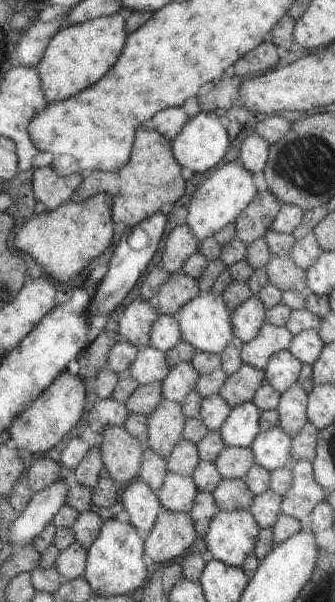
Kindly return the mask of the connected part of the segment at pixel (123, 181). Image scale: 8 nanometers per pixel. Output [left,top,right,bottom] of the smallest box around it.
[69,125,185,229]

